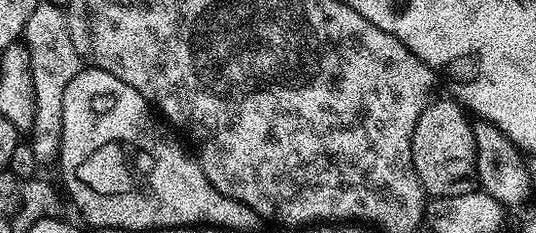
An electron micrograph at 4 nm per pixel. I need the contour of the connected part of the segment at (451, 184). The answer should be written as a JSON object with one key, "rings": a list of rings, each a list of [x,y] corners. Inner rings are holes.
{"rings":[[[451,98],[433,99],[422,110],[414,126],[412,161],[429,197],[466,194],[474,188],[476,179],[476,143],[469,113]],[[469,120],[469,121],[468,121]]]}

